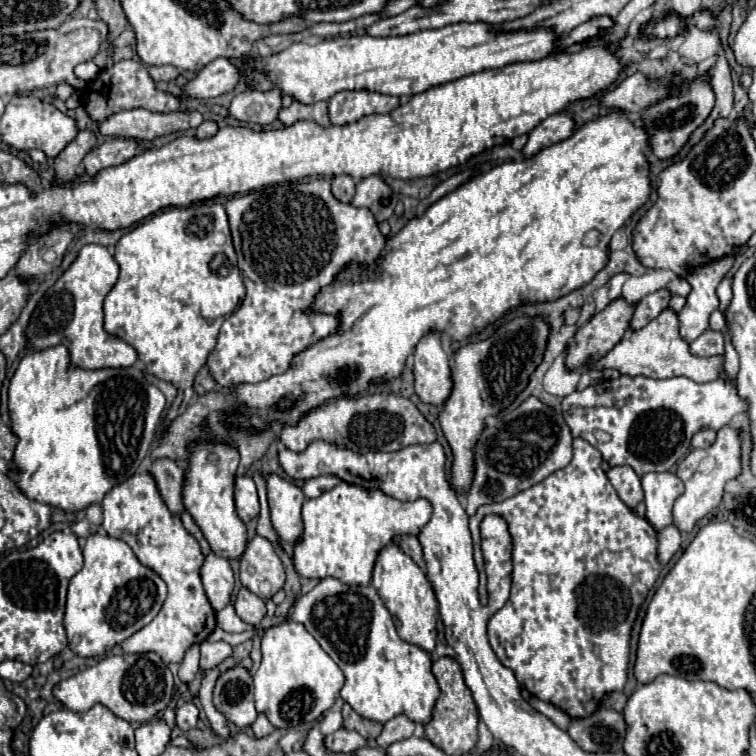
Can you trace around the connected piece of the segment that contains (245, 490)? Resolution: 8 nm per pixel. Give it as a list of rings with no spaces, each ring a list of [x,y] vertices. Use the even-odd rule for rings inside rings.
[[[244,474],[236,478],[236,490],[234,490],[234,500],[236,500],[236,512],[242,522],[250,522],[258,518],[260,504],[258,504],[258,494],[256,494],[256,484],[252,476]]]

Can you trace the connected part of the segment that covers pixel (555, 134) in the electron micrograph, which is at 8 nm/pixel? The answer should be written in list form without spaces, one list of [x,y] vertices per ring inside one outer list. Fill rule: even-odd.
[[[554,114],[548,116],[544,122],[540,122],[528,136],[528,142],[522,150],[524,158],[532,158],[536,152],[540,152],[542,148],[556,144],[560,140],[566,140],[574,130],[574,120],[568,114]]]

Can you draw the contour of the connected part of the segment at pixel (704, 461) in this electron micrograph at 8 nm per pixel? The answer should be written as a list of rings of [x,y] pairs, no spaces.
[[[728,426],[720,428],[716,442],[710,448],[692,450],[680,462],[676,474],[684,482],[686,490],[674,502],[674,526],[680,532],[692,532],[696,522],[702,520],[704,516],[708,516],[720,504],[724,484],[730,478],[736,478],[740,474],[740,436],[738,436],[738,430],[732,430]]]

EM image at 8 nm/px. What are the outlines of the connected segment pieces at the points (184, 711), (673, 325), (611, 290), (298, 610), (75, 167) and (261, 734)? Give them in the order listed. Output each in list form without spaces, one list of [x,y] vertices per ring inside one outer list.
[[[188,702],[188,704],[182,704],[178,710],[176,710],[176,726],[182,730],[182,732],[188,732],[190,728],[196,728],[198,724],[198,708]]]
[[[666,308],[658,318],[648,322],[640,330],[628,330],[624,338],[598,362],[590,364],[604,368],[616,368],[620,374],[626,376],[648,376],[648,378],[672,378],[674,376],[686,376],[694,382],[712,382],[720,378],[720,372],[724,370],[724,356],[710,356],[710,358],[698,358],[692,356],[688,350],[688,342],[678,334],[678,318],[676,312]]]
[[[624,272],[610,278],[610,282],[608,282],[608,298],[610,298],[610,300],[620,298],[620,290],[622,290],[622,284],[624,284],[626,280],[628,280],[628,274],[624,274]]]
[[[324,578],[308,594],[298,598],[290,618],[304,624],[304,628],[308,628],[308,632],[318,640],[318,644],[328,652],[328,656],[344,672],[346,682],[340,690],[340,696],[360,716],[382,722],[382,724],[392,720],[398,714],[406,714],[410,720],[420,722],[420,724],[426,724],[432,718],[432,708],[440,694],[436,680],[432,676],[432,670],[430,670],[432,660],[430,660],[428,652],[422,650],[420,646],[400,640],[390,612],[386,610],[382,598],[378,596],[378,592],[372,584],[348,586],[336,578]]]
[[[82,130],[78,132],[78,136],[56,156],[54,160],[54,168],[56,168],[56,180],[64,182],[64,180],[74,180],[80,174],[80,162],[84,158],[84,154],[88,154],[92,150],[96,142],[94,132]]]
[[[260,714],[256,718],[256,722],[252,724],[252,730],[254,730],[256,738],[266,738],[266,736],[270,736],[274,732],[274,726],[268,722],[268,718],[264,714]]]

